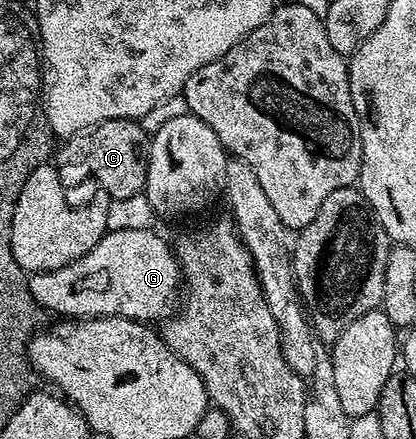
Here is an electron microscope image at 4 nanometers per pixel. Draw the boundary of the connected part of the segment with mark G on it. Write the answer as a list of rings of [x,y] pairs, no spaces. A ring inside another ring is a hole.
[[[153,229],[146,230],[136,230],[136,231],[128,231],[128,230],[111,230],[107,232],[106,235],[100,240],[100,244],[96,244],[96,248],[92,248],[92,252],[88,252],[84,256],[80,256],[80,260],[72,260],[72,264],[64,264],[64,268],[56,268],[52,272],[40,272],[39,274],[30,274],[28,277],[28,292],[32,292],[32,300],[36,300],[36,304],[43,310],[51,310],[52,313],[58,314],[54,316],[61,316],[66,320],[77,320],[80,318],[133,318],[136,322],[145,322],[149,323],[151,321],[150,318],[158,318],[157,320],[165,320],[171,315],[175,313],[176,303],[180,298],[180,267],[178,265],[178,257],[174,255],[171,243],[169,241],[165,242],[164,239],[161,238],[158,234],[153,234]]]

